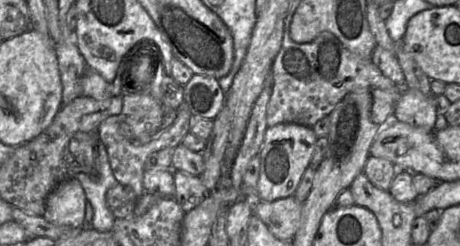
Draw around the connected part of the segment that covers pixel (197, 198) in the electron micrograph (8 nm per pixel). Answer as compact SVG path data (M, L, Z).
M174 171L175 193L173 198L185 213L198 206L208 194L201 177L184 171Z

